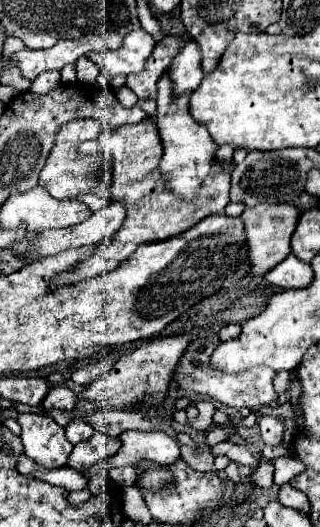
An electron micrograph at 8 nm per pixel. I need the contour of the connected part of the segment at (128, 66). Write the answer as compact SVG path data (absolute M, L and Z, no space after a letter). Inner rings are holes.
M137 30L129 32L123 38L121 48L91 52L89 60L93 60L105 76L119 76L119 74L127 76L143 70L153 48L155 48L153 36L147 34L145 30Z

